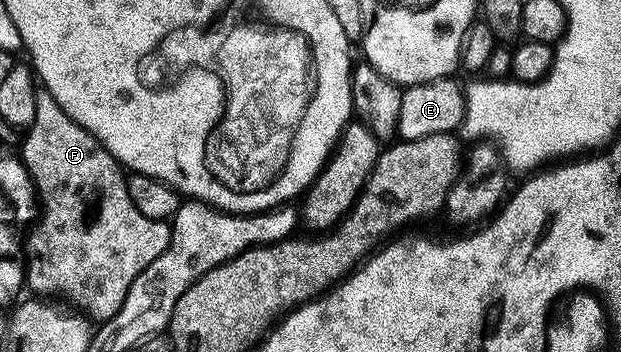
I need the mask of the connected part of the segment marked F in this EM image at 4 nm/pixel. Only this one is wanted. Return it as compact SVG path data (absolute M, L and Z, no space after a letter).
M38 90L35 102L36 118L25 133L26 141L20 153L40 205L40 219L29 229L30 241L27 239L24 244L28 257L26 284L35 292L35 297L50 298L53 292L59 292L75 304L73 307L82 316L105 322L120 310L132 282L166 252L171 225L164 220L144 218L144 214L136 210L128 194L128 176L122 165L92 133L60 110L60 102L56 102L50 92Z

